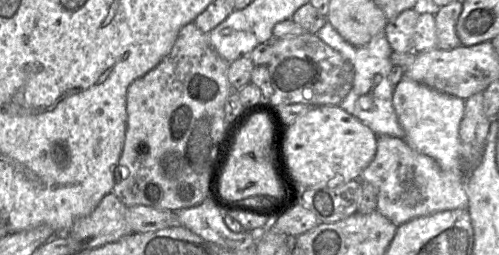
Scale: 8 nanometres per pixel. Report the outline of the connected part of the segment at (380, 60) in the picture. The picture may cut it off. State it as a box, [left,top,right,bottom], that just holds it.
[315,21,404,138]

